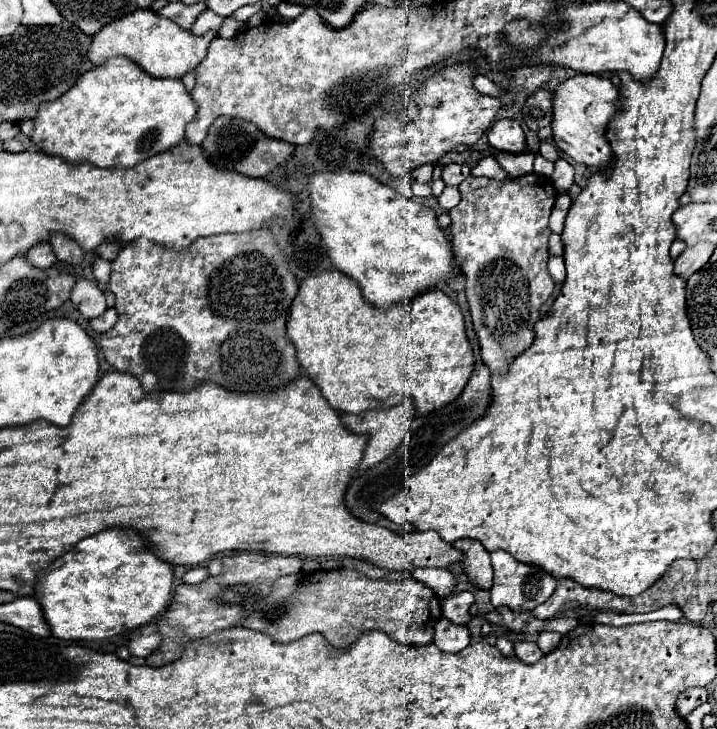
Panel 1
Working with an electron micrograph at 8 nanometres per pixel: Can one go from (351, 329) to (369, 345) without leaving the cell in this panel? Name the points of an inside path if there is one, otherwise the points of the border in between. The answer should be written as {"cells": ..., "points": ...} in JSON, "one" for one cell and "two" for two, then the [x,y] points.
{"cells":"one","points":[[362,340]]}

